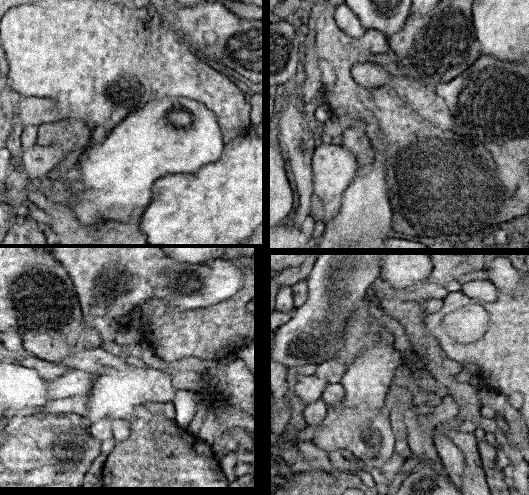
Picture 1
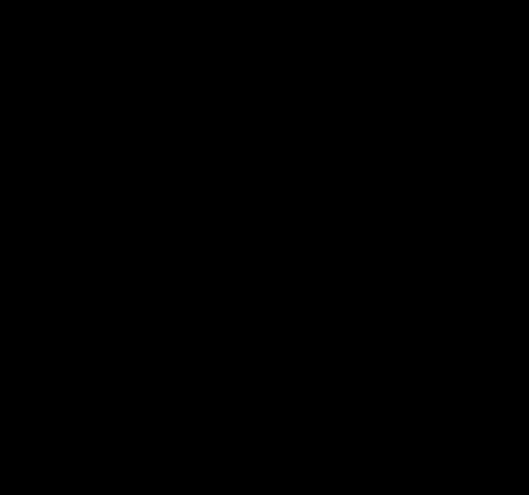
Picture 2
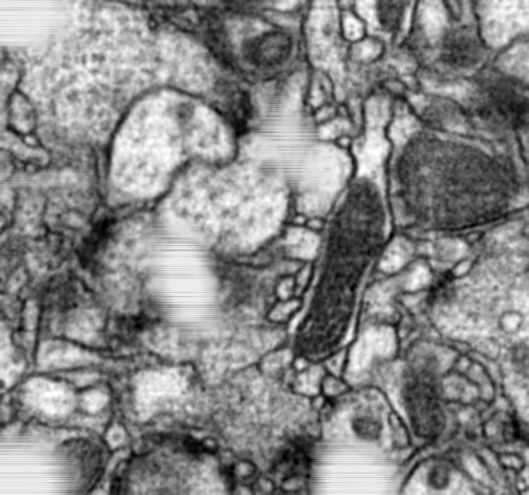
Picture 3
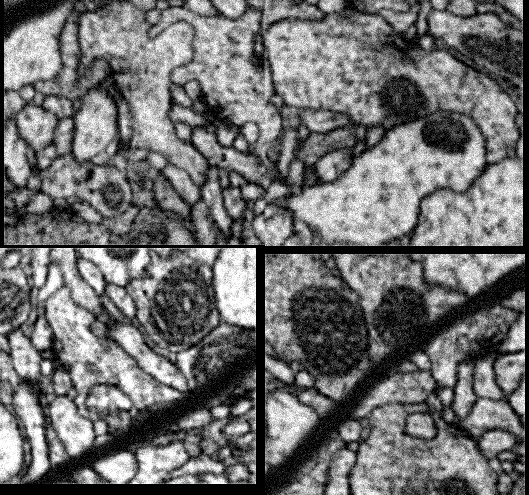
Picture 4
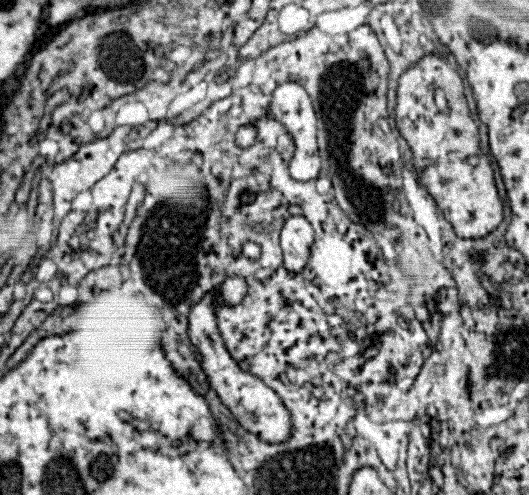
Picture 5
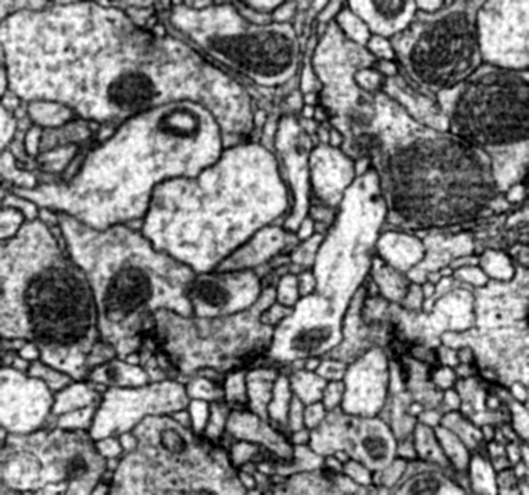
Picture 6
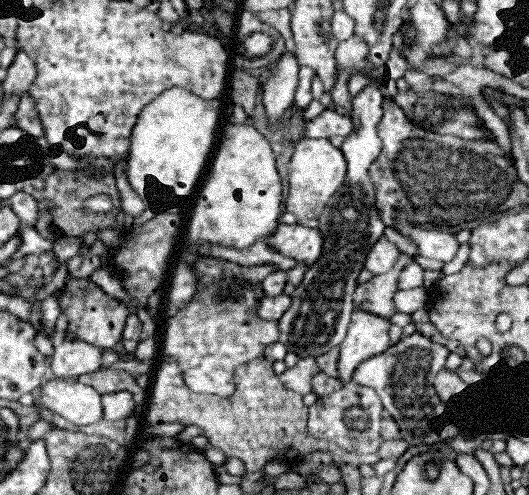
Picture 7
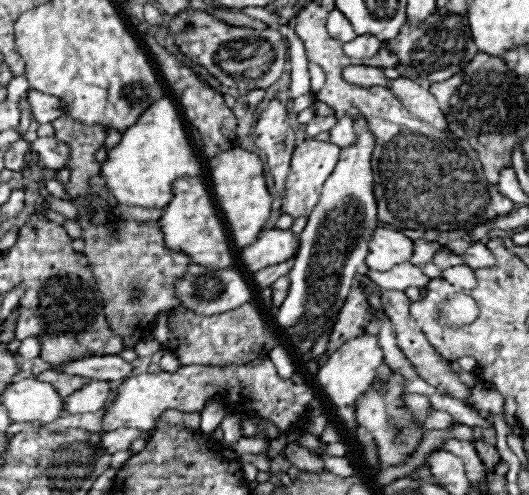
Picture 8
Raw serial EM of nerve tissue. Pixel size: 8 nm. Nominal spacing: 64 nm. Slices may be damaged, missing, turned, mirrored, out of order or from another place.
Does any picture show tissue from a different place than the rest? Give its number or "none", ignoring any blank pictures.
5

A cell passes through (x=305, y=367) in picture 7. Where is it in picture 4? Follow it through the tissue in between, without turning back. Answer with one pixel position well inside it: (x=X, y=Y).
(x=35, y=126)

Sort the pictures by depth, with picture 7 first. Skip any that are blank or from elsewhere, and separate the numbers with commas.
7, 3, 8, 1, 6, 4

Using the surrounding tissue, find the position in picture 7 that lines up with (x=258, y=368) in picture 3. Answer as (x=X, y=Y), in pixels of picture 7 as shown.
(x=247, y=366)

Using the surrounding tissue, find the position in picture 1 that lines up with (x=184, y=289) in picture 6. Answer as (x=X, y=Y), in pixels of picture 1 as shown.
(x=172, y=279)

